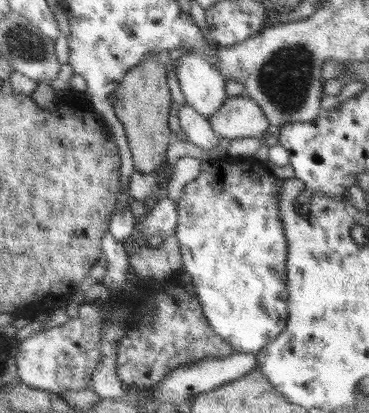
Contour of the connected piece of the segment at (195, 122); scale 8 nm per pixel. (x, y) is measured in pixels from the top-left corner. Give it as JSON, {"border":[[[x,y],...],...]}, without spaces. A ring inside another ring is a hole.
{"border":[[[185,105],[179,109],[179,124],[185,133],[187,141],[205,150],[216,150],[219,144],[219,136],[213,132],[209,121],[201,116],[192,106]]]}

